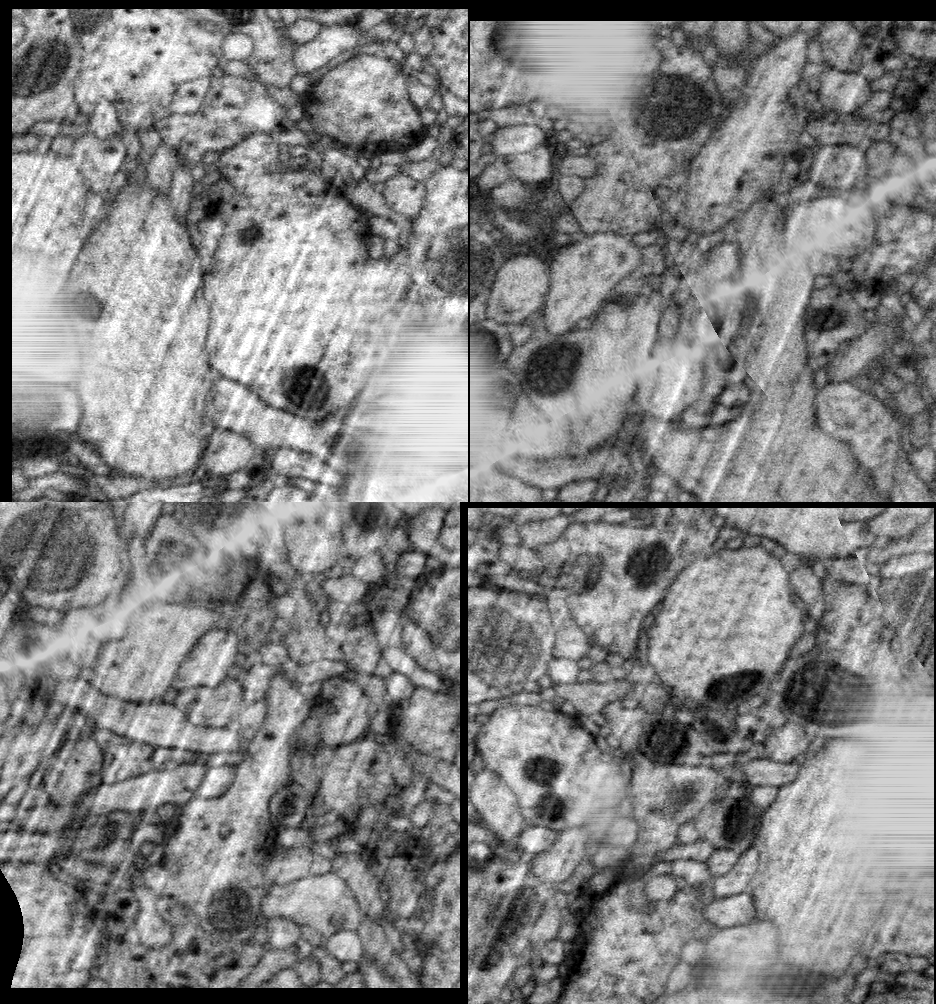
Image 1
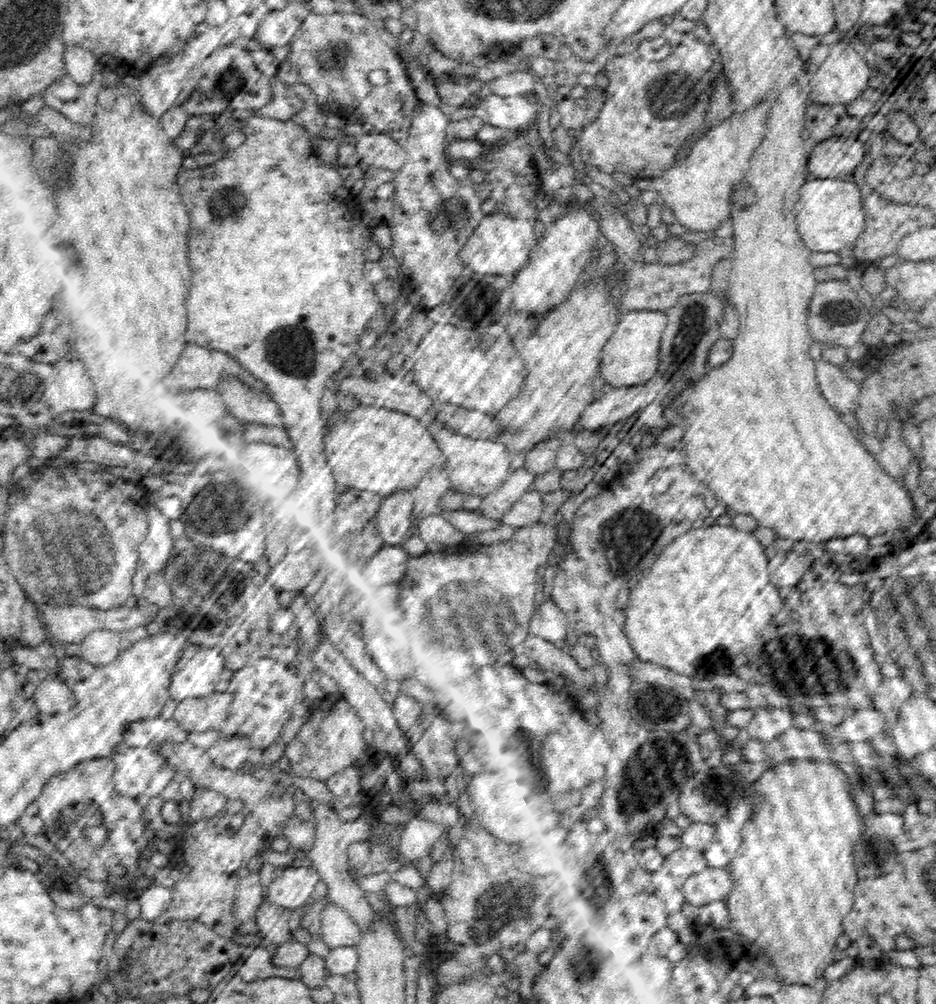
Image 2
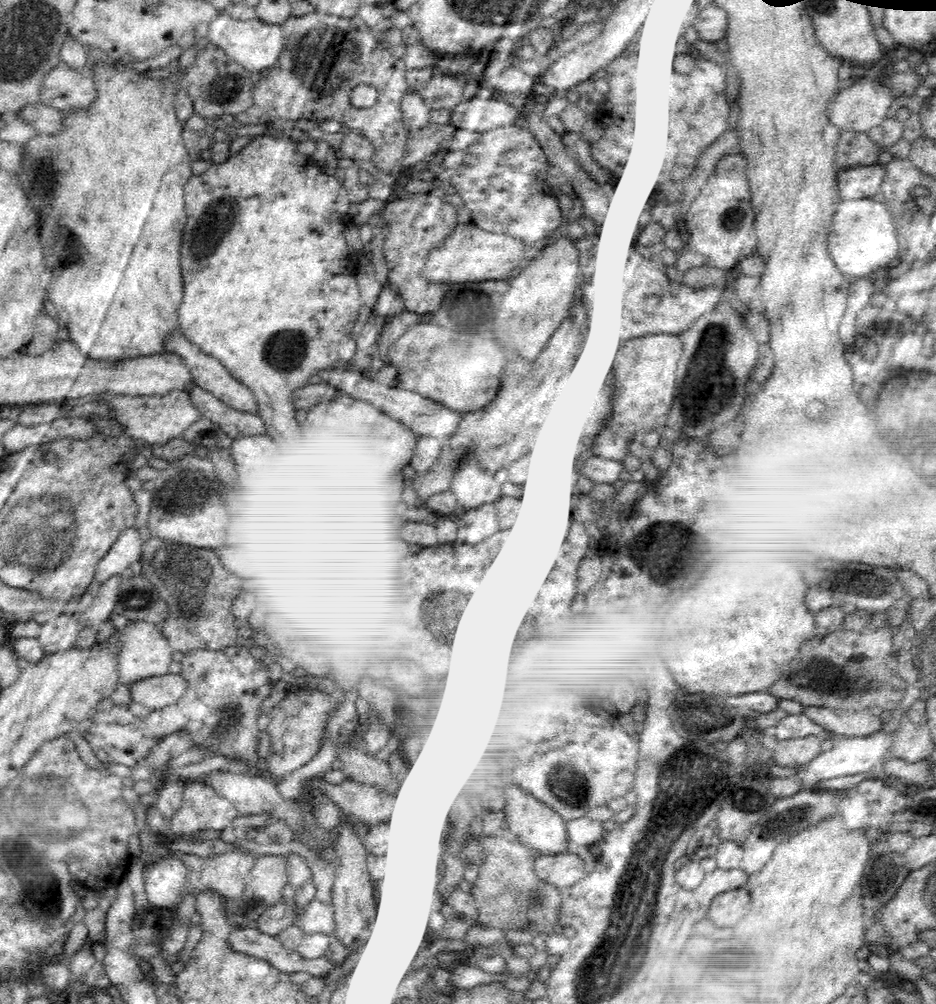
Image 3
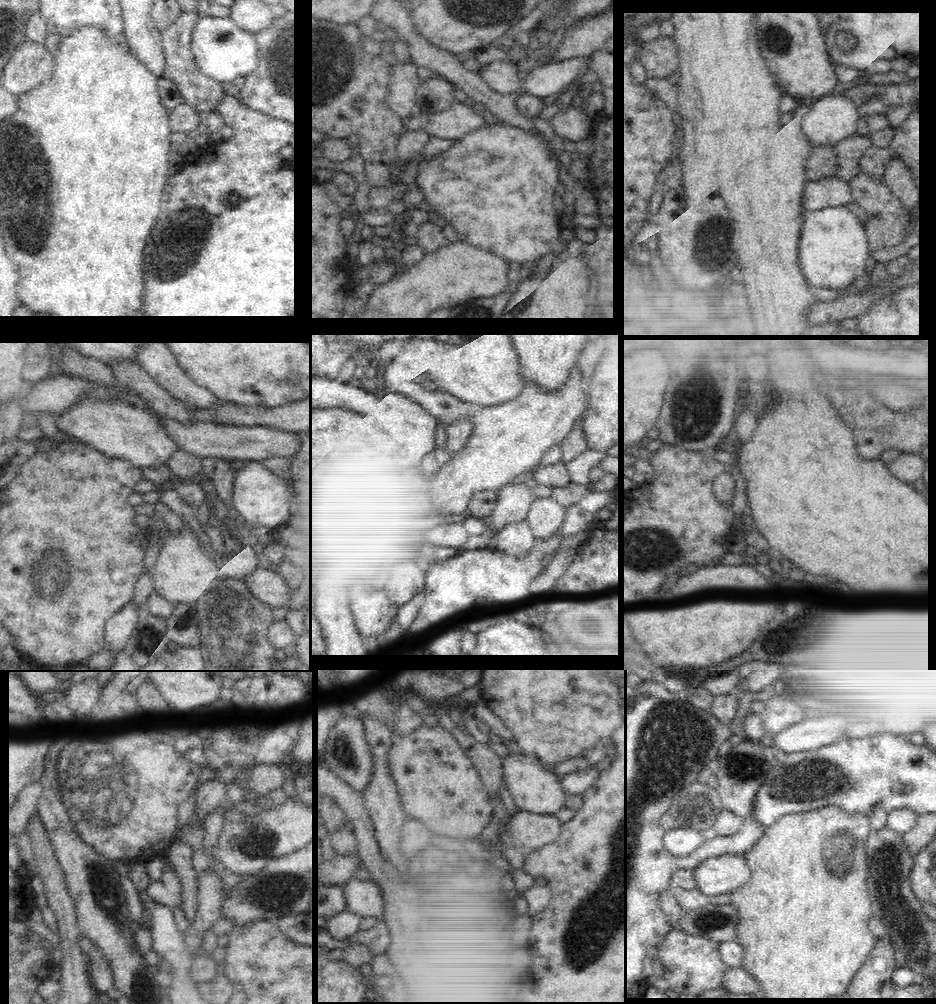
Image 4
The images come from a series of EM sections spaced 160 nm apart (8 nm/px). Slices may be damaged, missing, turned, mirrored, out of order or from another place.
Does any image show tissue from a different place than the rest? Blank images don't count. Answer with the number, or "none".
none

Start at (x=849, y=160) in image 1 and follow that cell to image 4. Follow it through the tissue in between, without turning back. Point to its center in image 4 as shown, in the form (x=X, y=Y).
(x=832, y=192)

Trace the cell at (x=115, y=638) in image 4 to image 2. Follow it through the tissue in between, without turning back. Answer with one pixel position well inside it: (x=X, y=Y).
(x=158, y=544)

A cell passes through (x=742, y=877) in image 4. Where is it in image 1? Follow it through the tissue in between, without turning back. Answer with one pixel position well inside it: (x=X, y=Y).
(x=733, y=911)

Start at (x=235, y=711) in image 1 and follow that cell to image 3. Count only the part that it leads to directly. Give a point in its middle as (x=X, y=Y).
(x=155, y=693)

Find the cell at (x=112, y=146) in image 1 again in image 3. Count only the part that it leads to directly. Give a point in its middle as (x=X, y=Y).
(x=71, y=92)

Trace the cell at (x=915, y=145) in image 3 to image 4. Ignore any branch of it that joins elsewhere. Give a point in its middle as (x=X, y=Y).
(x=899, y=178)

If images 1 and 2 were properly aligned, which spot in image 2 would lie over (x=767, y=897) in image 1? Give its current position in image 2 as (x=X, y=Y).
(x=746, y=870)

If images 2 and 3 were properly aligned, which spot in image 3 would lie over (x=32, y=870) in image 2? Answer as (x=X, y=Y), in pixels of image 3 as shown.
(x=0, y=854)

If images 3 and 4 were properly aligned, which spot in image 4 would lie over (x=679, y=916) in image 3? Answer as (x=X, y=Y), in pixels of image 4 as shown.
(x=667, y=874)

